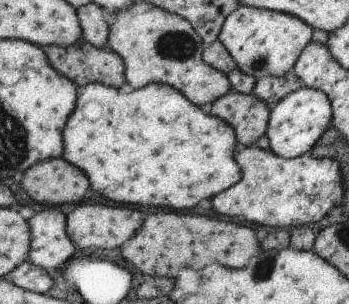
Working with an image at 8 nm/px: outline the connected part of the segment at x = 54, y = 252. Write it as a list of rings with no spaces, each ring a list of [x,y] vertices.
[[[58,209],[36,213],[26,221],[30,230],[28,261],[53,272],[73,258],[77,250],[66,233],[66,216]]]

